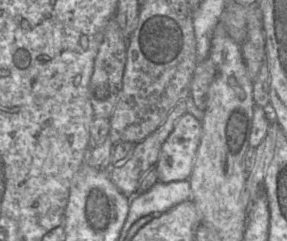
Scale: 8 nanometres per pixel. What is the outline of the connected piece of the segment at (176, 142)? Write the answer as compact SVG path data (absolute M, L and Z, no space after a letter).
M190 113L181 116L165 141L156 164L158 181L189 180L202 137L202 122Z

